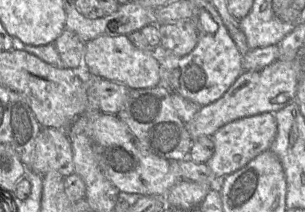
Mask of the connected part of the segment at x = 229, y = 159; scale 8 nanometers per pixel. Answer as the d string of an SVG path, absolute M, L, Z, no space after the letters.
M261 113L240 118L219 128L211 136L214 142L214 153L206 163L217 182L241 169L262 152L270 149L276 133L277 122L274 113Z

